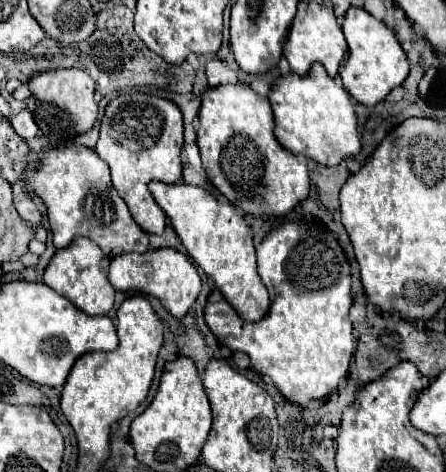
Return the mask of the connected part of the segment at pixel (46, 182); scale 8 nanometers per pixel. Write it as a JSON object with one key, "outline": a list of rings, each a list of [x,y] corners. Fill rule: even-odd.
{"outline":[[[66,146],[46,150],[40,158],[40,168],[32,176],[34,192],[48,208],[50,230],[56,250],[68,248],[76,236],[94,240],[108,258],[128,252],[148,252],[148,234],[134,222],[126,202],[118,196],[110,182],[108,164],[90,148]]]}

